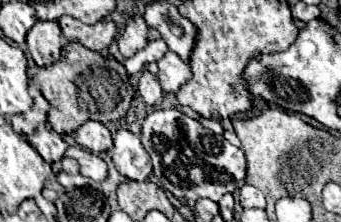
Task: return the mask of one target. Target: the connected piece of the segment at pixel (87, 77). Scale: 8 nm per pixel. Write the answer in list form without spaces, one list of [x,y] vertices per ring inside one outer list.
[[[65,42],[61,58],[51,66],[41,68],[35,80],[41,84],[41,92],[51,104],[47,121],[59,134],[73,134],[89,120],[101,124],[121,120],[127,116],[135,98],[129,74],[121,62],[111,56],[103,56],[101,52],[93,52],[77,42]]]

